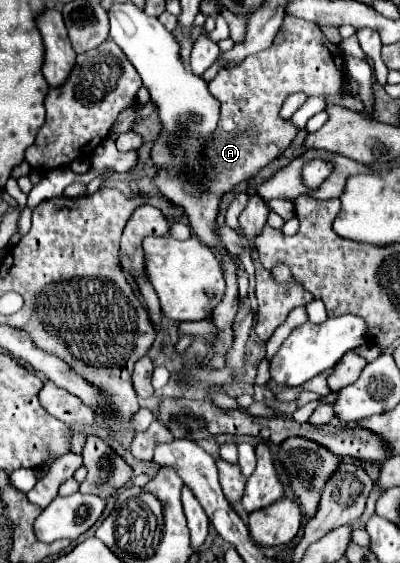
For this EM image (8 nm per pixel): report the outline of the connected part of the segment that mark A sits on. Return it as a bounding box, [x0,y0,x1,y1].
[154,17,362,369]

